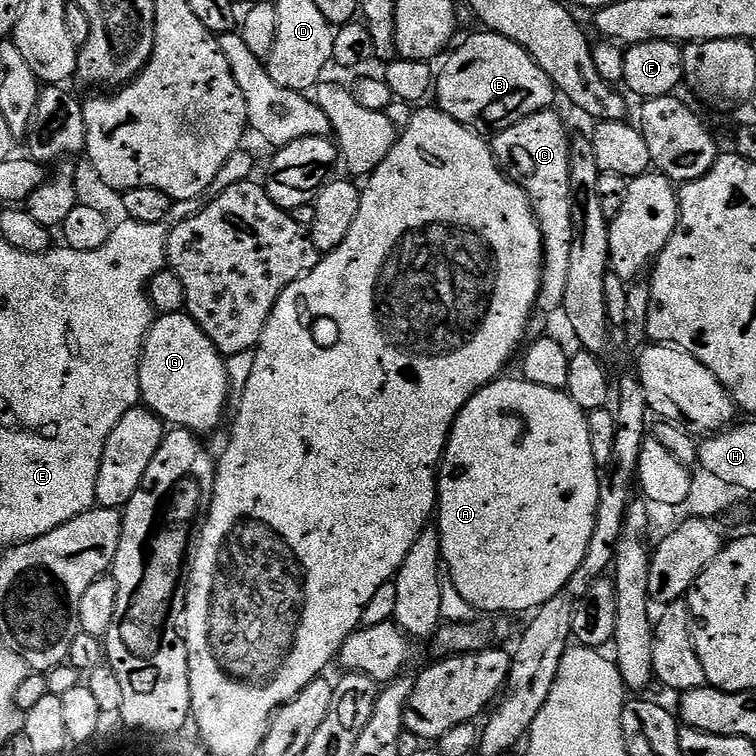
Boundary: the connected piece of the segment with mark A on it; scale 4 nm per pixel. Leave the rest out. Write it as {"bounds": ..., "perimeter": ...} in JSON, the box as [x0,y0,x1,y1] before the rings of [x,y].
{"bounds":[436,378,601,613],"perimeter":[[[497,378],[484,388],[479,388],[468,399],[466,406],[452,423],[452,433],[448,435],[448,445],[444,447],[444,455],[438,469],[436,494],[438,497],[438,531],[440,533],[440,555],[443,567],[450,574],[454,586],[458,586],[458,594],[470,602],[477,612],[525,612],[531,613],[540,608],[566,582],[570,582],[570,574],[582,566],[582,558],[586,558],[586,546],[590,546],[590,534],[594,534],[594,518],[598,510],[598,490],[601,473],[594,462],[594,454],[590,450],[590,430],[588,417],[584,409],[568,396],[567,391],[550,390],[546,386],[534,386],[534,382],[517,378],[504,380]]]}

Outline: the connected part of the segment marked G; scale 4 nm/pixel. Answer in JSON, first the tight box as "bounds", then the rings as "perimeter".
{"bounds":[140,312,230,434],"perimeter":[[[175,312],[169,316],[160,316],[153,323],[144,340],[144,351],[140,353],[140,395],[148,409],[169,425],[189,428],[197,434],[212,432],[219,426],[224,416],[224,403],[230,400],[226,360],[191,316]]]}

